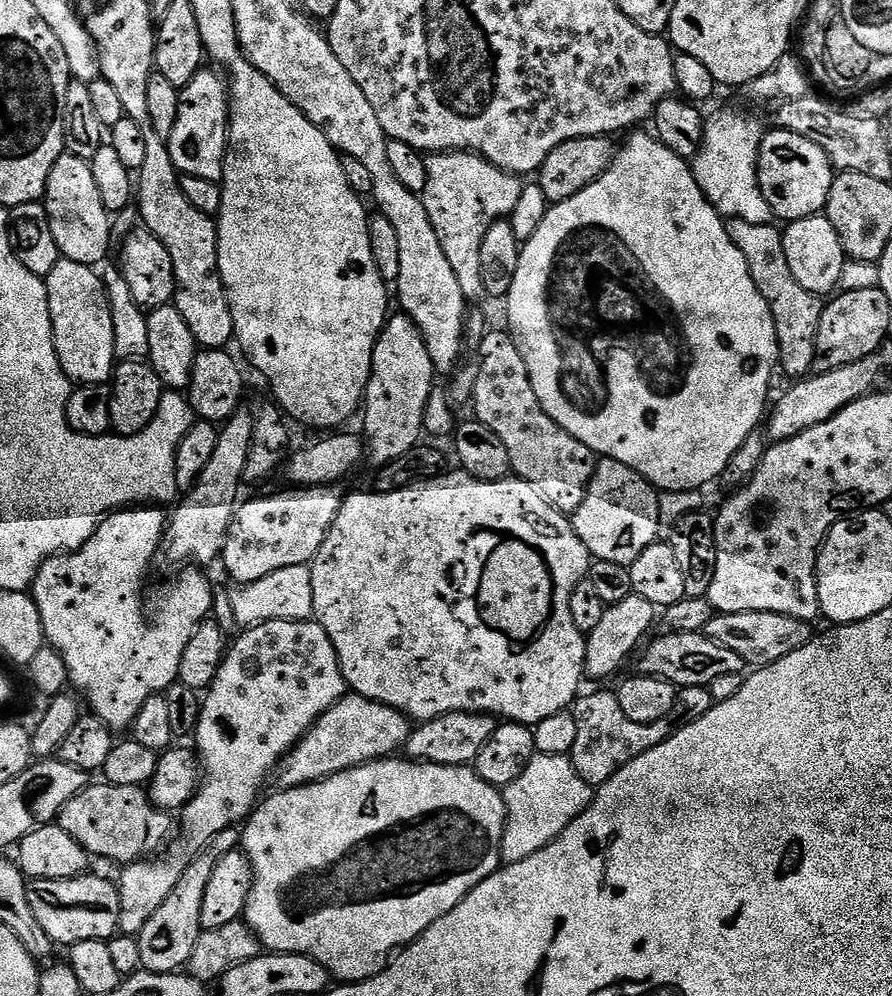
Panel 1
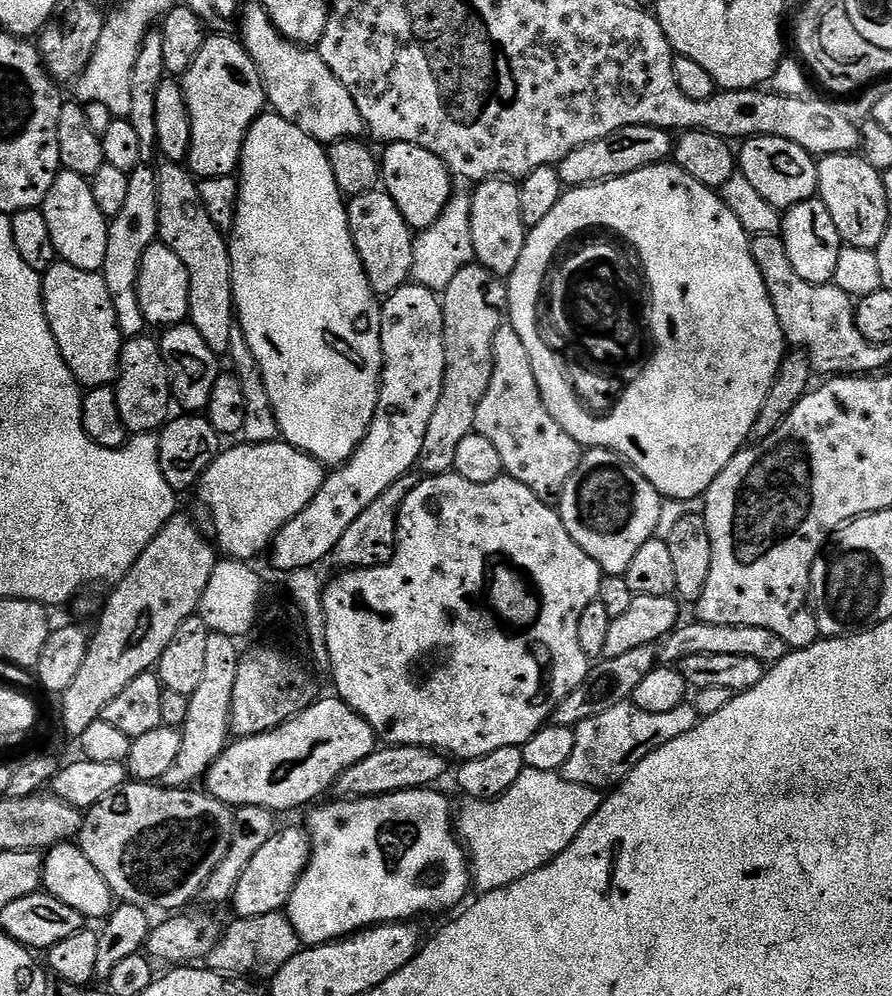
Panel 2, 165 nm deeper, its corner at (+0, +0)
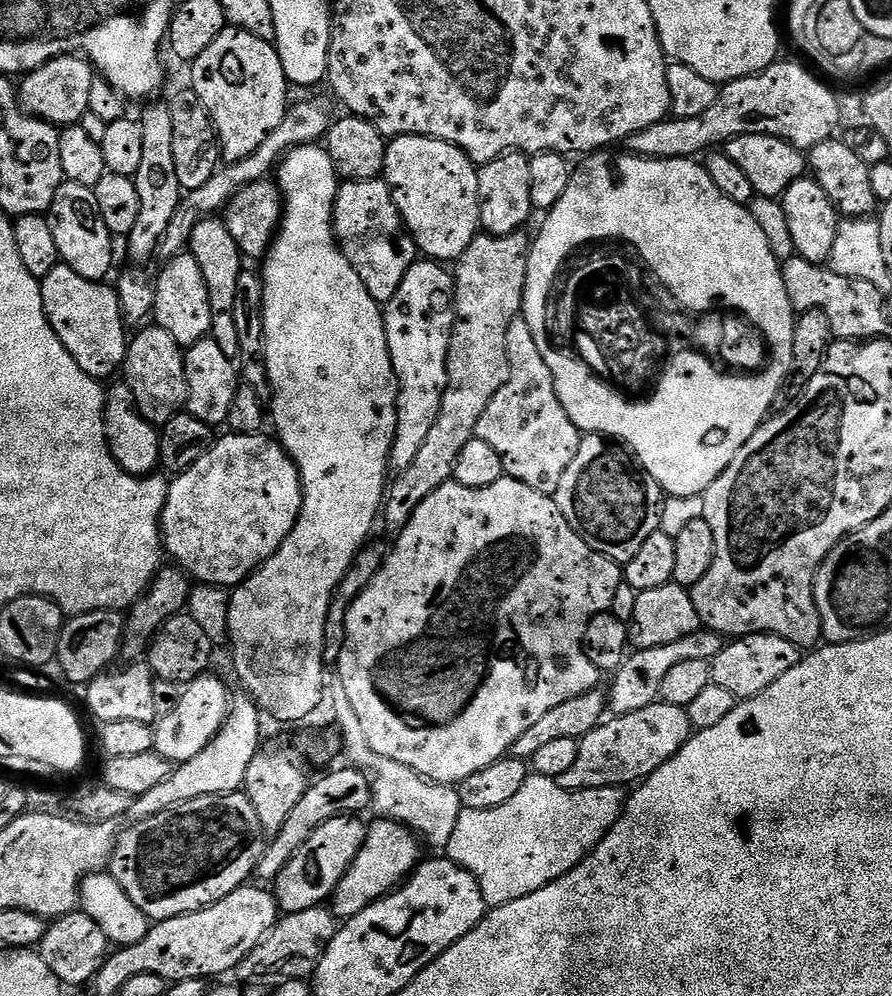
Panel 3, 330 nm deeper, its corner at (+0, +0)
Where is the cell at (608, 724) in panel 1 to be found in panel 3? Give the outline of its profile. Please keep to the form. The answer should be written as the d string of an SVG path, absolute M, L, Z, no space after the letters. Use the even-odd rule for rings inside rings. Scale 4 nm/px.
M657 702L634 714L622 714L605 719L590 734L578 742L578 758L574 766L556 779L562 790L577 792L587 788L610 788L613 786L635 785L643 781L656 768L660 768L694 734L687 708Z

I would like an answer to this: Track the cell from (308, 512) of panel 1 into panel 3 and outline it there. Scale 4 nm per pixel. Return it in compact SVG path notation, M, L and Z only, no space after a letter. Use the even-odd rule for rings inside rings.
M427 258L417 259L415 264L406 270L406 278L402 278L402 286L388 304L383 305L384 329L388 339L390 358L396 375L398 402L396 403L396 433L392 443L390 468L393 473L405 472L414 462L418 449L426 443L434 421L438 419L438 410L442 410L442 394L448 381L448 347L452 337L452 328L456 325L456 281L453 273L448 272L443 263Z

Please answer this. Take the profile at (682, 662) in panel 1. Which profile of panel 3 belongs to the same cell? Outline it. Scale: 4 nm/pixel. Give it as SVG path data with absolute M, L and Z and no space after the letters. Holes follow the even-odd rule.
M755 632L733 639L725 643L722 650L718 650L718 654L710 662L712 683L730 690L730 694L734 694L737 701L748 700L778 682L778 678L782 678L786 670L794 670L801 658L801 649L794 642L769 632Z

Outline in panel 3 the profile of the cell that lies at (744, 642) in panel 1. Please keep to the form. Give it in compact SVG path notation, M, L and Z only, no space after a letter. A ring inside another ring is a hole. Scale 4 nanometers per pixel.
M701 627L694 634L686 634L686 638L678 638L678 642L666 642L658 646L640 646L625 656L620 669L611 677L612 688L607 689L608 712L612 716L634 714L634 710L642 710L645 706L660 700L662 682L666 673L678 662L711 662L726 643L725 637Z

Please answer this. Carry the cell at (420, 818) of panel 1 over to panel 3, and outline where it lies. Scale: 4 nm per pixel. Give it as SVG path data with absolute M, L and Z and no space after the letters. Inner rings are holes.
M376 818L373 821L365 831L364 841L350 870L346 870L342 882L330 897L330 911L337 918L357 916L362 910L366 910L366 906L387 896L397 887L398 882L411 873L421 859L421 845L408 828L393 820Z

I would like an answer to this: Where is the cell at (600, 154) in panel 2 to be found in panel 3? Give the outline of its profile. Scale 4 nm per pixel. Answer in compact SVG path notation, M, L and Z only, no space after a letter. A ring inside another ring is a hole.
M777 62L753 76L738 78L720 88L718 98L710 110L698 114L698 118L677 120L669 118L646 130L635 132L626 141L627 151L633 156L643 156L646 160L682 160L699 157L699 152L719 149L728 141L746 134L766 134L782 138L801 150L810 150L815 144L833 139L836 123L840 120L840 104L836 96L820 80L815 80L800 64Z

